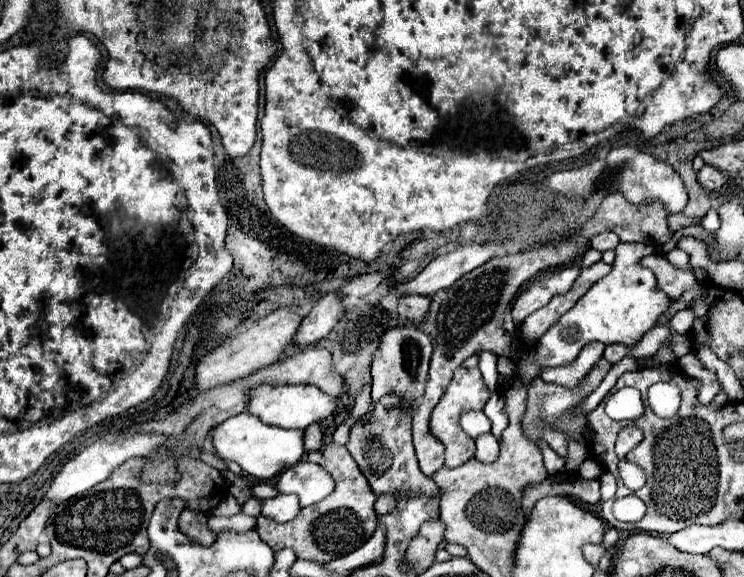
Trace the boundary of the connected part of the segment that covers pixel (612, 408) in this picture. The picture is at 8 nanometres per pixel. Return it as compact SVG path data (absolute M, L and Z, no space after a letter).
M622 388L612 394L606 402L606 412L614 420L638 420L644 414L644 404L640 400L640 392L634 388Z

